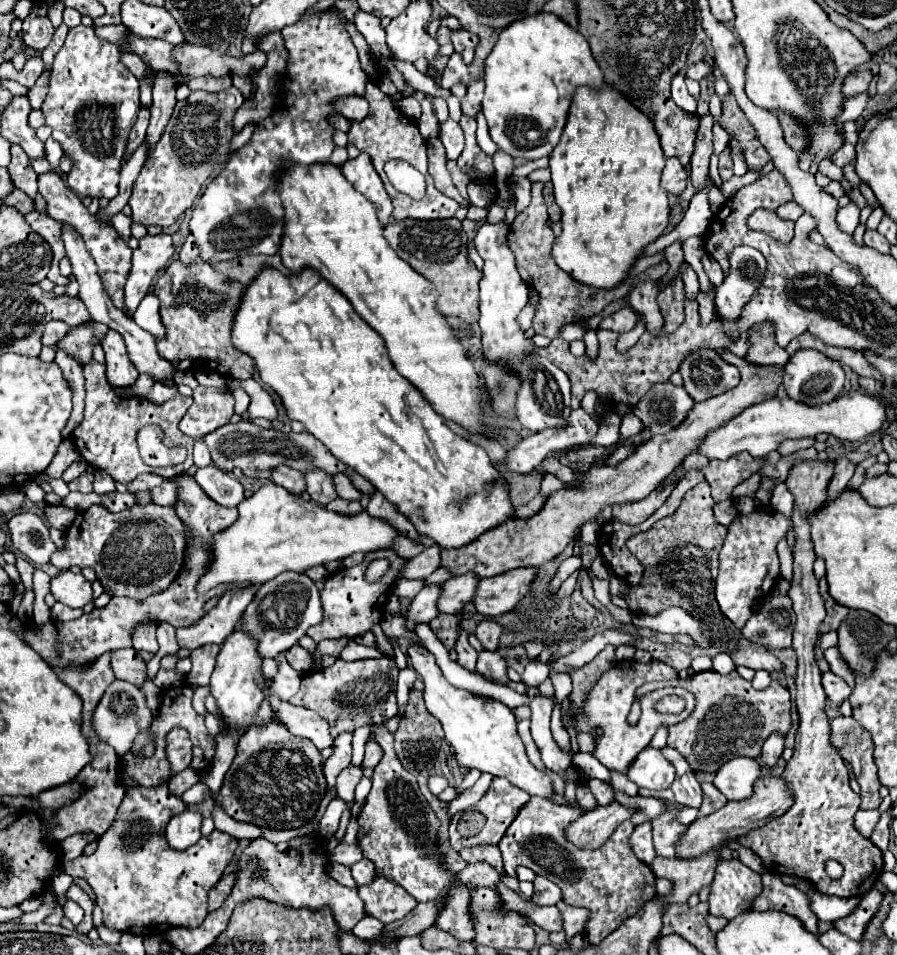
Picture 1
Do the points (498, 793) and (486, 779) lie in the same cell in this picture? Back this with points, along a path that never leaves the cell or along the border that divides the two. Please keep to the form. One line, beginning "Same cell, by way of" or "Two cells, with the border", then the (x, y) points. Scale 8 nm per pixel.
Two cells, with the border (451, 818), (456, 813), (472, 808), (488, 790), (488, 787), (491, 787), (496, 777)

